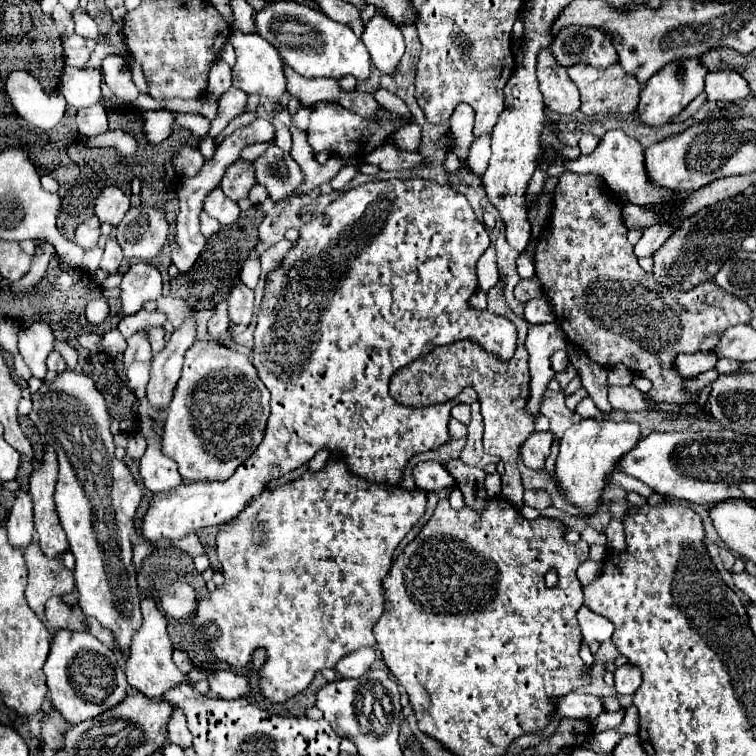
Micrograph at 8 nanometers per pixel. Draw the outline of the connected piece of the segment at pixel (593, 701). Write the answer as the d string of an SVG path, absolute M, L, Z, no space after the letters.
M570 692L558 702L558 714L564 718L578 718L578 720L596 720L598 714L604 712L604 702L598 696Z

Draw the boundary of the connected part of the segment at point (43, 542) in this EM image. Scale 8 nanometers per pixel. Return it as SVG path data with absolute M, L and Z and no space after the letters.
M46 446L46 454L40 470L34 470L30 476L28 494L34 504L34 524L38 532L38 544L42 552L50 558L58 558L68 550L68 540L58 522L58 514L54 508L56 482L58 482L56 454L50 446Z

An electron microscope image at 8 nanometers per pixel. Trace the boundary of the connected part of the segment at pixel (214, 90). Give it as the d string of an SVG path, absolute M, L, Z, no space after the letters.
M218 58L212 64L210 76L208 76L208 88L206 88L204 98L218 100L218 96L222 96L222 92L230 90L230 86L232 86L232 70L222 58Z

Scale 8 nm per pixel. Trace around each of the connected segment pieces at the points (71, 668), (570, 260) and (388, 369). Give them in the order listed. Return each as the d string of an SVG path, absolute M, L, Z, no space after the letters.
M56 632L52 650L44 662L44 674L50 690L50 702L70 726L114 708L128 692L124 666L118 660L118 654L86 632Z
M564 172L560 176L560 182L554 190L554 208L552 208L552 216L550 216L550 224L546 228L546 232L542 234L542 238L538 240L538 246L536 246L536 256L534 256L534 270L536 270L536 278L542 282L542 288L544 288L544 294L550 298L552 306L554 306L554 314L556 314L556 320L560 324L560 328L564 330L564 334L568 336L568 340L572 344L578 346L578 338L580 338L580 348L592 358L596 360L600 366L604 368L612 368L616 364L624 364L630 372L634 374L640 374L644 378L648 378L652 382L652 388L650 392L646 392L646 400L652 400L652 402L666 402L666 404L694 404L698 400L698 394L694 392L688 392L684 388L684 378L676 372L674 368L674 358L684 352L684 354L694 354L694 352L712 352L720 340L720 334L734 326L734 324L746 324L750 322L752 318L752 312L750 308L736 296L724 292L722 288L718 288L716 284L712 282L702 282L698 284L696 288L688 290L688 292L678 292L678 290L672 290L672 288L666 288L662 286L660 282L654 280L652 274L644 272L640 266L638 266L638 258L632 254L632 244L626 240L626 232L628 228L622 224L622 204L618 202L618 198L614 194L610 194L606 188L604 188L604 182L600 176L594 176L594 174L572 174L572 172Z
M412 178L412 180L386 180L386 182L368 182L362 184L358 188L352 188L348 192L344 192L340 198L336 198L330 206L324 208L322 214L318 214L316 218L312 218L308 224L304 224L300 228L300 238L296 240L294 248L282 258L282 264L278 264L278 268L274 268L274 272L270 272L266 276L266 288L264 288L264 300L260 304L260 312L258 312L258 324L256 324L256 332L254 332L254 354L252 354L252 364L258 372L258 378L264 382L264 386L270 390L272 394L272 414L268 418L268 426L266 426L266 434L264 440L260 442L260 446L256 448L256 452L242 464L238 466L238 470L234 472L232 478L224 480L224 482L190 482L190 484L180 484L168 492L160 492L154 494L154 498L150 500L150 510L142 522L142 534L152 540L158 542L162 538L182 538L190 532L208 528L208 526L218 526L224 522L234 520L242 508L246 504L250 504L252 500L256 500L262 490L266 488L266 484L272 478L280 478L286 472L298 470L304 464L308 464L312 460L312 456L320 450L328 450L330 454L342 454L348 470L364 480L370 482L378 482L378 484L394 484L400 486L402 482L402 474L404 468L408 464L408 460L414 454L420 452L430 452L438 446L444 446L450 442L450 432L448 432L448 422L450 422L450 408L456 404L472 404L478 400L474 388L464 388L456 398L448 400L446 404L438 404L438 406L426 406L426 408L408 408L398 404L390 394L388 394L388 384L394 372L398 372L400 368L404 368L406 364L410 364L416 358L422 358L424 354L432 352L436 346L442 344L452 344L458 340L470 340L476 342L478 346L482 346L482 350L492 352L492 356L500 358L502 362L510 360L516 352L516 344L518 344L518 334L516 328L510 320L506 320L504 316L492 314L488 310L478 311L472 310L468 300L470 296L476 292L478 288L478 280L476 280L476 262L478 258L486 252L486 248L490 246L490 238L488 232L484 228L482 222L478 222L474 210L470 208L468 200L464 194L456 192L452 186L440 186L436 182L428 182L428 180L420 180L420 178Z

